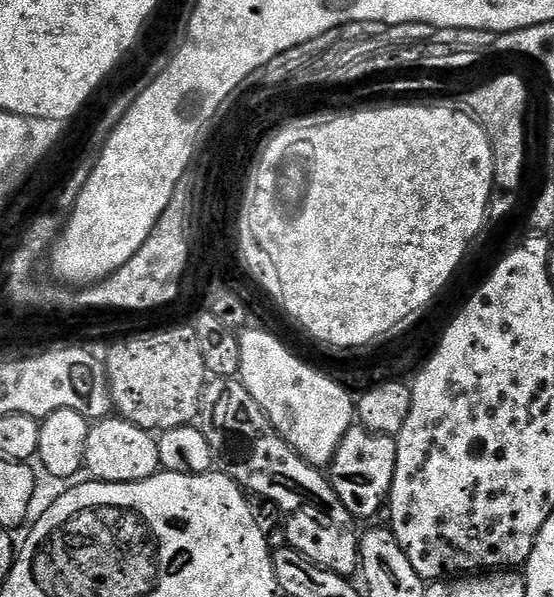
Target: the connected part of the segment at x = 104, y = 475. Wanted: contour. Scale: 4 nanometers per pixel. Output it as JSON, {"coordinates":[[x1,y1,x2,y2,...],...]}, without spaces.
{"coordinates":[[108,415,91,425,89,439,85,439,86,472,96,481,109,483,133,483,149,479,160,472,157,440,148,430,129,423,118,415]]}

